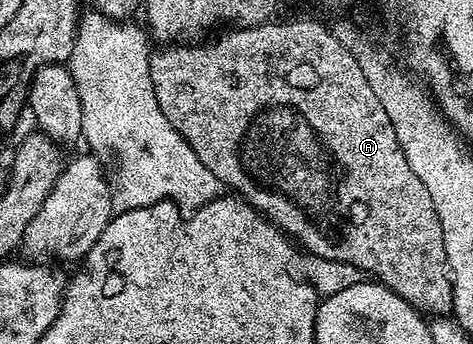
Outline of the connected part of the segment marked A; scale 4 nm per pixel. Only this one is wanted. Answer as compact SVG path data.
M297 19L294 23L277 23L270 21L254 27L239 27L226 30L226 35L213 39L210 43L193 41L188 45L165 45L154 50L149 57L151 85L163 109L163 117L171 121L176 131L191 145L195 157L215 173L217 180L230 192L246 199L265 218L280 227L286 235L298 244L306 247L309 255L329 259L333 263L355 265L366 276L372 277L385 287L390 287L403 301L426 316L449 315L453 309L452 277L449 272L447 253L444 252L443 230L432 205L431 196L423 181L415 175L407 163L399 140L395 137L394 126L383 109L382 102L375 97L374 90L366 80L366 74L359 69L359 64L351 52L332 35L330 28L317 19Z

